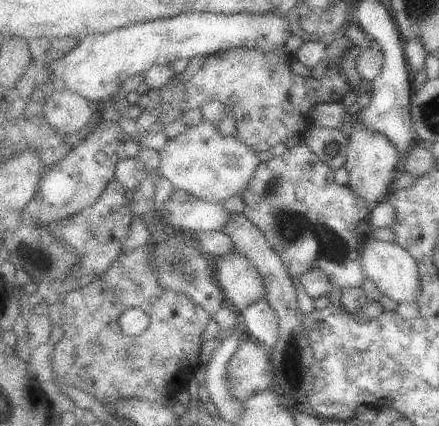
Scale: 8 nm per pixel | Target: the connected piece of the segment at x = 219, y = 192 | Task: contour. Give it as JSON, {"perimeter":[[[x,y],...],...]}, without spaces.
{"perimeter":[[[202,120],[196,126],[187,127],[186,132],[168,140],[160,154],[163,156],[160,167],[161,175],[169,179],[176,188],[187,191],[190,200],[197,199],[208,202],[224,203],[231,197],[235,197],[235,195],[243,197],[244,191],[248,190],[255,177],[257,168],[263,163],[256,150],[251,149],[246,143],[240,141],[237,136],[225,137],[221,133],[219,126],[205,120]]]}

